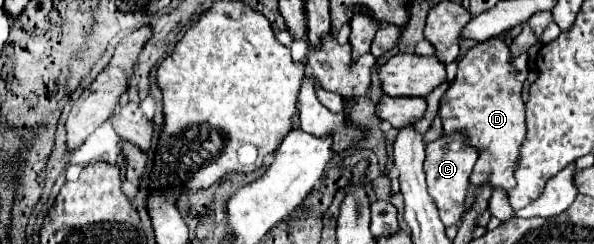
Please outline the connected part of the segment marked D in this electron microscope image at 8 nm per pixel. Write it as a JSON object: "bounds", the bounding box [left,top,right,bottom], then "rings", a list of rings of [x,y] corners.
{"bounds":[439,38,529,210],"rings":[[[491,38],[487,42],[475,44],[457,66],[459,68],[457,68],[455,82],[447,88],[447,92],[439,102],[439,116],[443,122],[443,136],[461,132],[469,140],[469,144],[479,152],[479,158],[471,174],[471,186],[467,192],[467,210],[471,210],[479,188],[489,186],[493,190],[495,188],[511,190],[515,186],[515,166],[519,164],[519,156],[521,156],[519,148],[527,136],[525,102],[521,100],[521,88],[523,88],[523,82],[527,80],[529,64],[527,64],[527,54],[513,58],[511,48],[503,38]]]}

